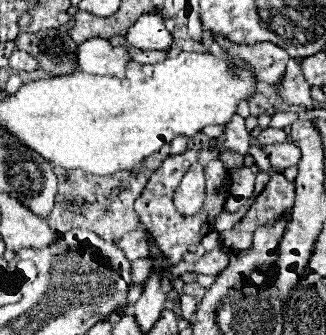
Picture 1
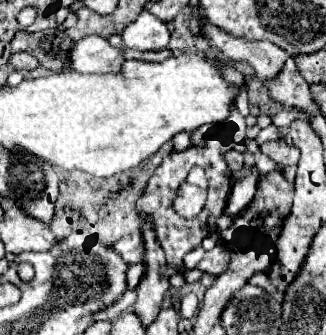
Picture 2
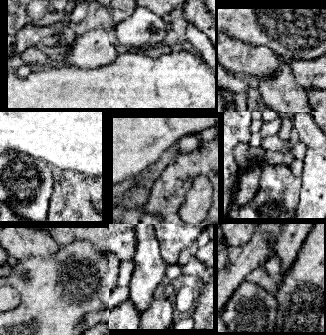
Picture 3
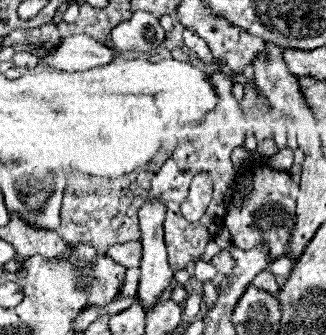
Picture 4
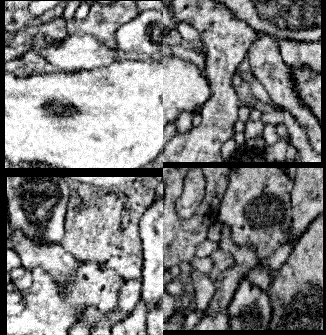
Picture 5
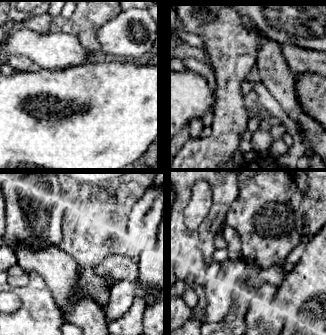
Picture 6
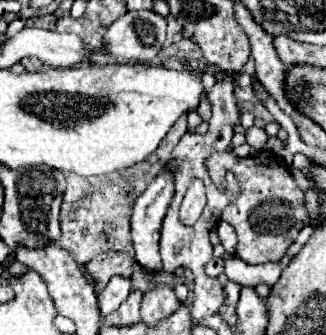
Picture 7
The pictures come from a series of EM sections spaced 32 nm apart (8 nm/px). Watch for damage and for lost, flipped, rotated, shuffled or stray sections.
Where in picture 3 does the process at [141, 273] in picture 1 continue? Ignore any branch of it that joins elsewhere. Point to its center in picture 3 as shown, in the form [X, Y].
[125, 274]

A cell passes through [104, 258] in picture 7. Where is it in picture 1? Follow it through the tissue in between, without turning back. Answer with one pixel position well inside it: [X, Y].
[134, 245]

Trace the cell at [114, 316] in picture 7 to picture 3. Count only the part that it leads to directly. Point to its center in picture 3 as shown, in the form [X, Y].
[122, 324]

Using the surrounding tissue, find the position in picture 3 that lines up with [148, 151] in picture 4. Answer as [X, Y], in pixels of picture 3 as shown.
[149, 159]

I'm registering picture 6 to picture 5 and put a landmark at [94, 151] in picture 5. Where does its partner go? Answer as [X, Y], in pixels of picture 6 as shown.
[79, 150]

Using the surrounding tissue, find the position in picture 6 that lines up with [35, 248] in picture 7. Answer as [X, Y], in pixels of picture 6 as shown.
[38, 255]

